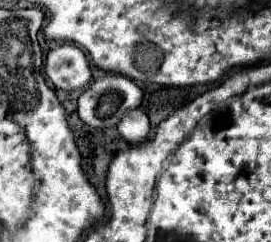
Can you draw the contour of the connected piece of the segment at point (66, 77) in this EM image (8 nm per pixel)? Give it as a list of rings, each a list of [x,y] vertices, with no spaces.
[[[64,44],[50,50],[44,70],[50,82],[62,90],[78,90],[88,86],[92,80],[88,58],[74,44]]]

